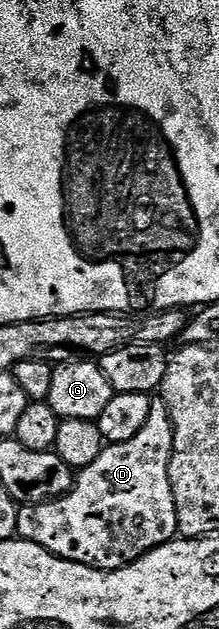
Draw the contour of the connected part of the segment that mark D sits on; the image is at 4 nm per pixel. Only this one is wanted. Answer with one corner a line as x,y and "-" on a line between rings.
152,398
150,416
134,440
105,445
103,452
85,470
75,475
72,490
53,502
20,506
16,512
16,534
62,560
86,564
95,570
120,570
146,552
177,537
176,505
168,469
174,448
174,428
163,398

